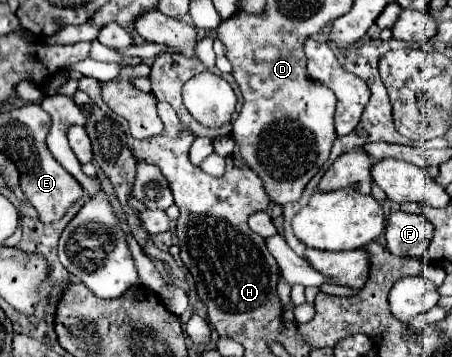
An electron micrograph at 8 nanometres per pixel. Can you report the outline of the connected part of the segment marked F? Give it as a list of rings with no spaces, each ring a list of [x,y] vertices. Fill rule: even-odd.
[[[398,210],[390,214],[384,234],[388,238],[388,250],[396,256],[422,258],[434,238],[434,224],[424,214]]]

